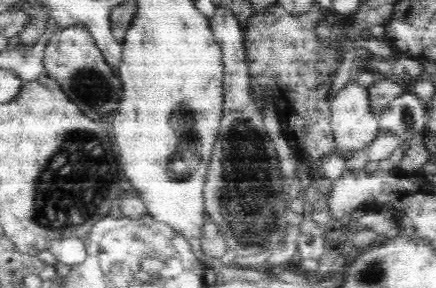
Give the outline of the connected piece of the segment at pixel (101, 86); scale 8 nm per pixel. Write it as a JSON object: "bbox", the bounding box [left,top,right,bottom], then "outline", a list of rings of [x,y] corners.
{"bbox":[44,26,123,121],"outline":[[[66,26],[52,31],[52,37],[46,47],[44,64],[49,77],[56,78],[62,84],[64,92],[90,119],[98,121],[104,115],[110,115],[111,119],[116,113],[123,96],[119,70],[116,71],[104,60],[104,55],[88,26]]]}

